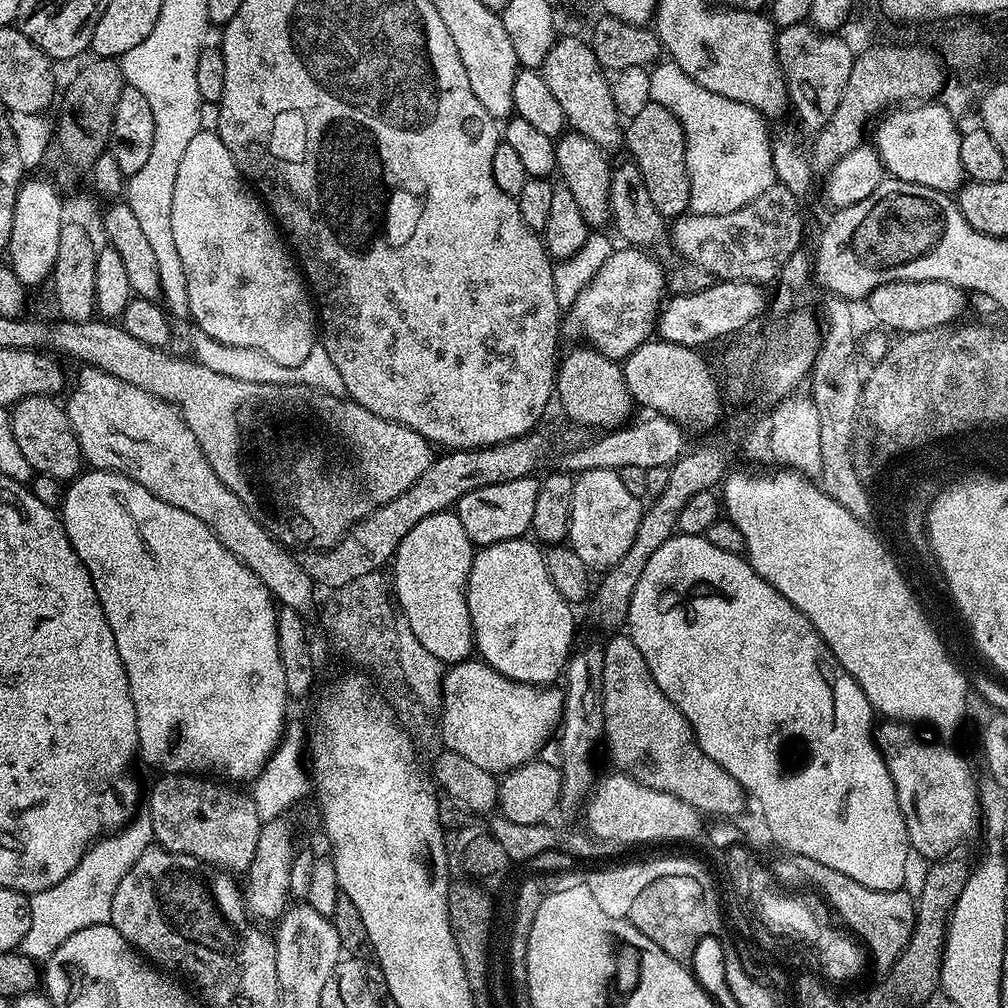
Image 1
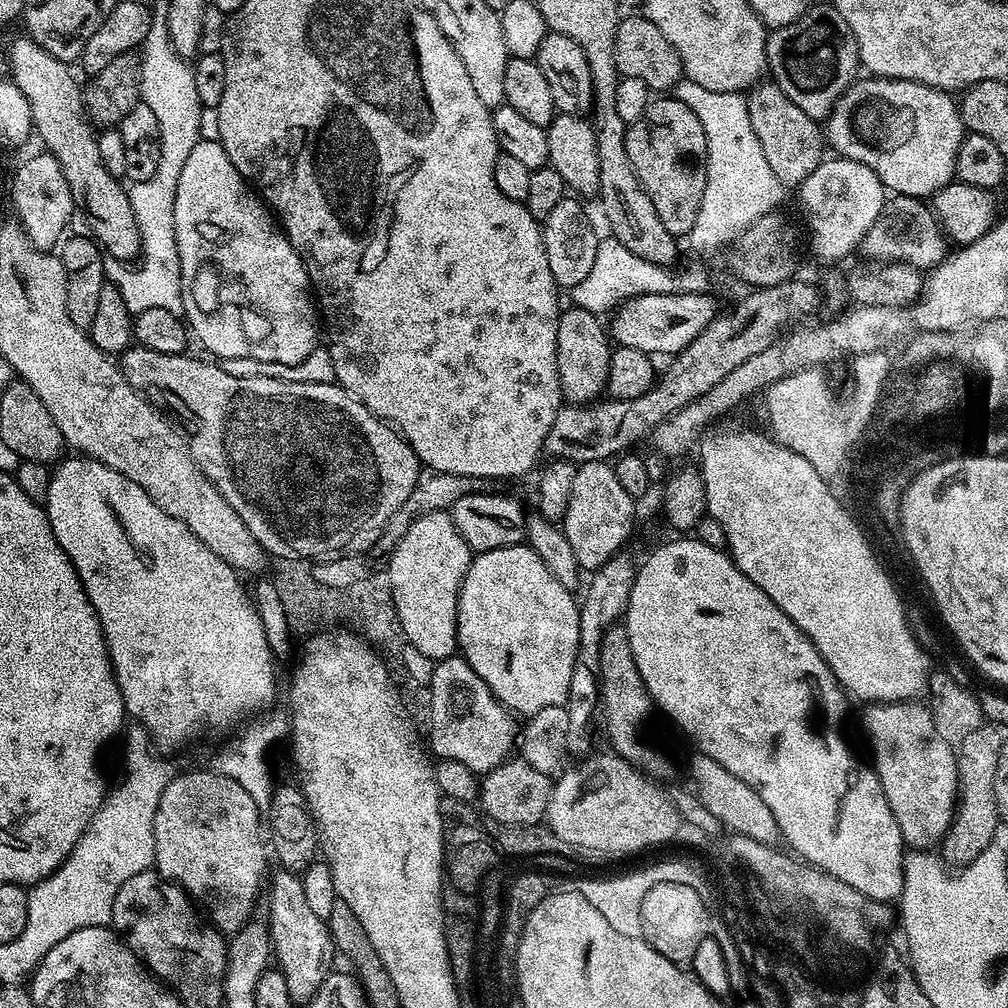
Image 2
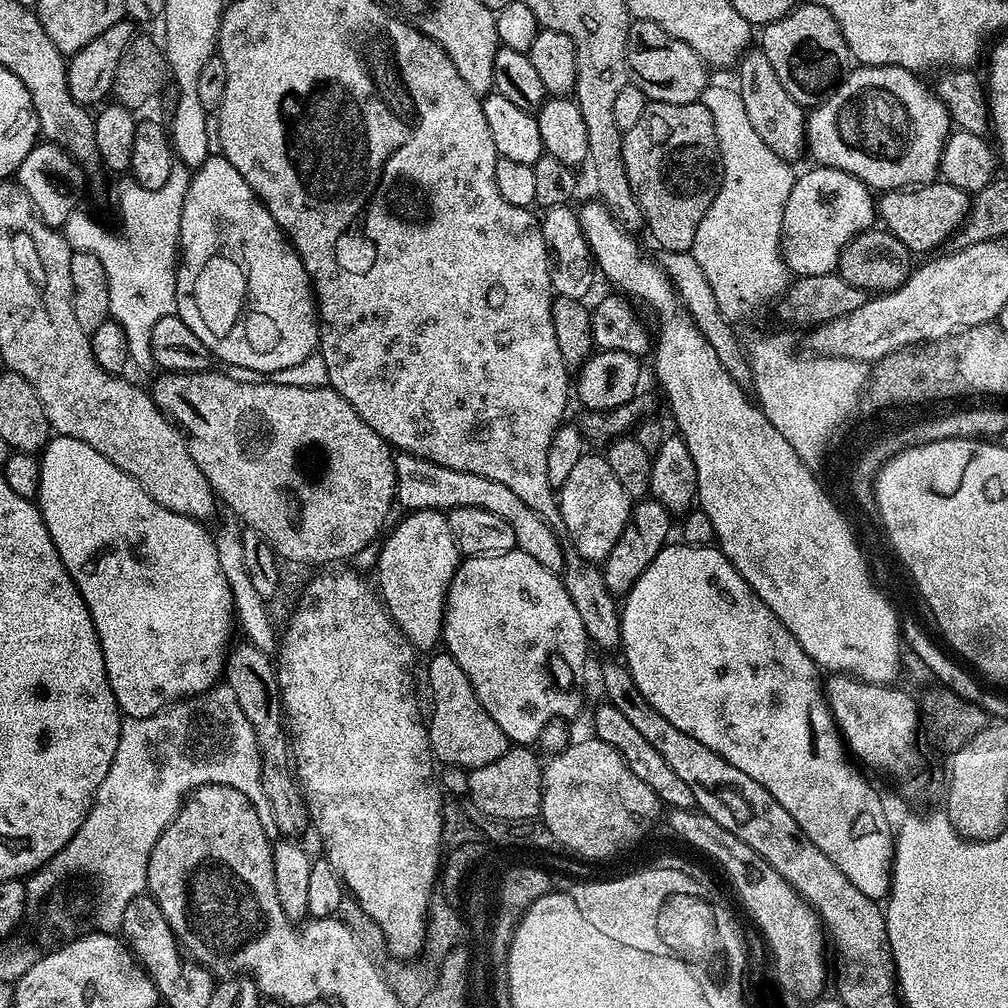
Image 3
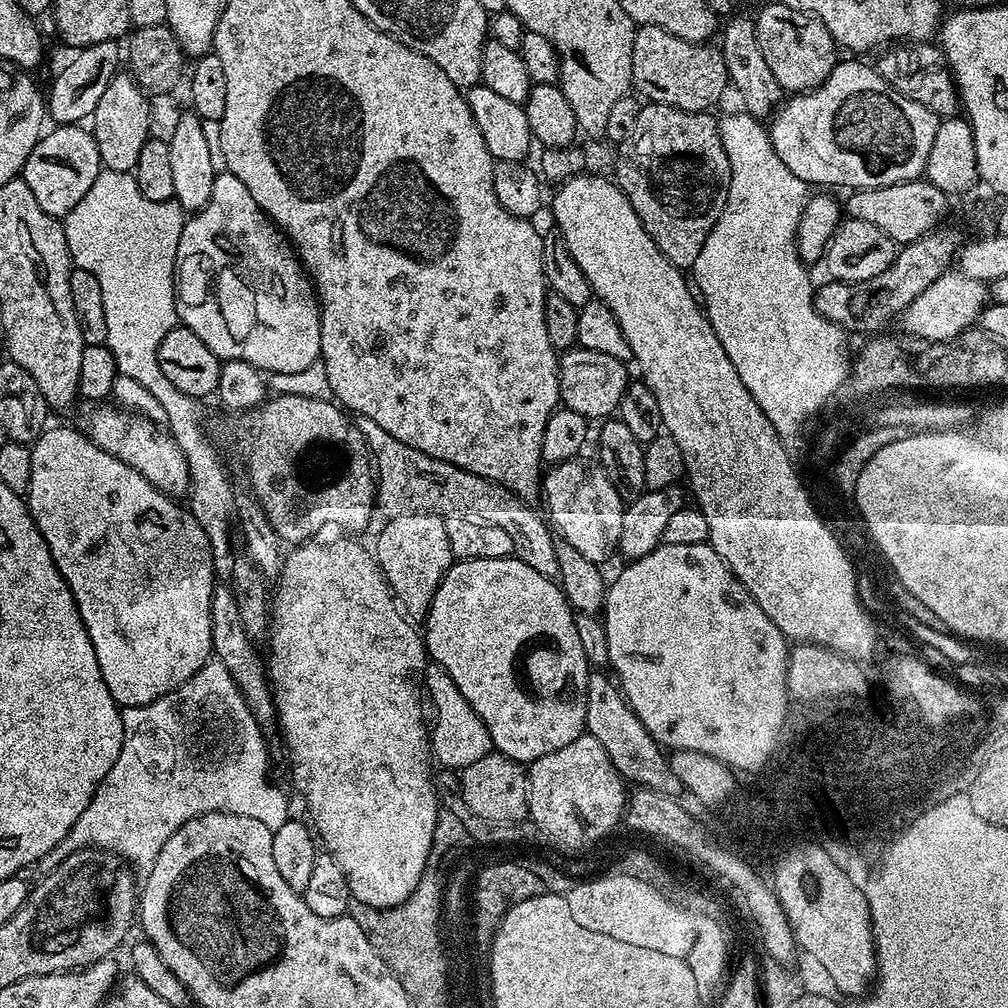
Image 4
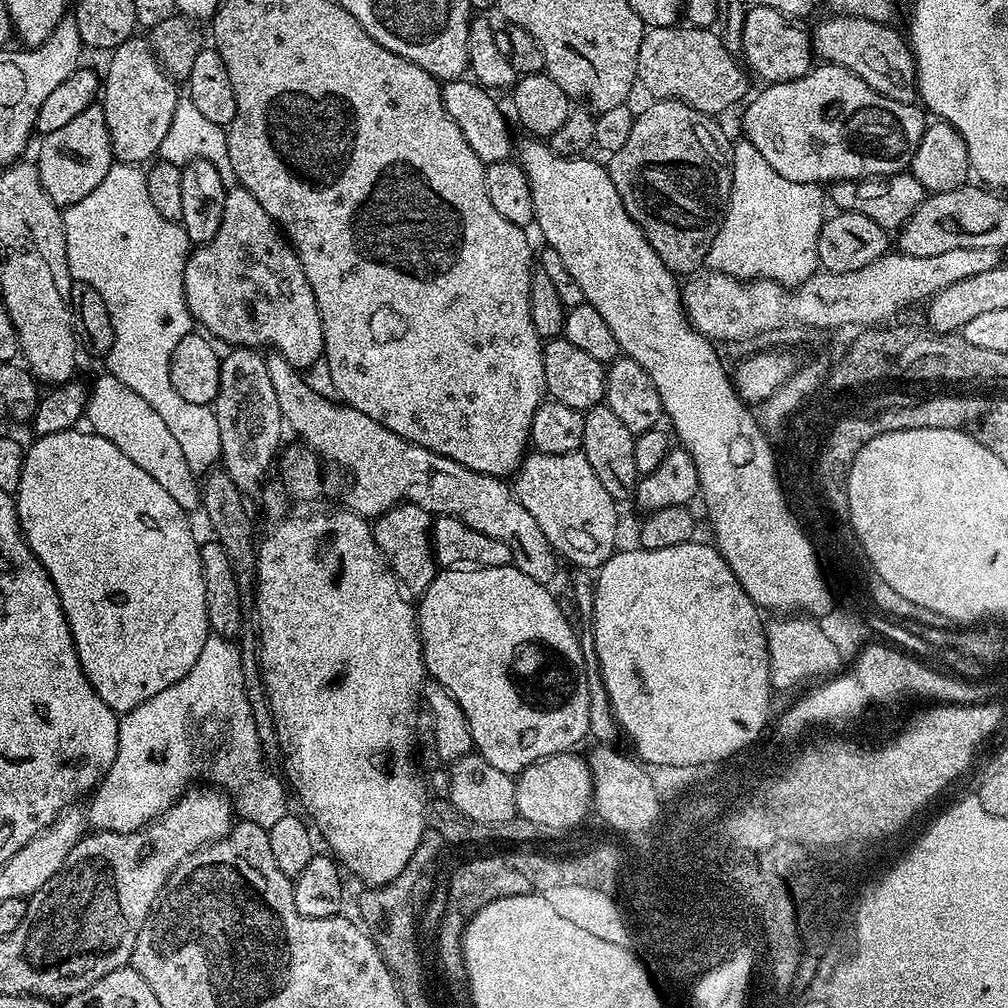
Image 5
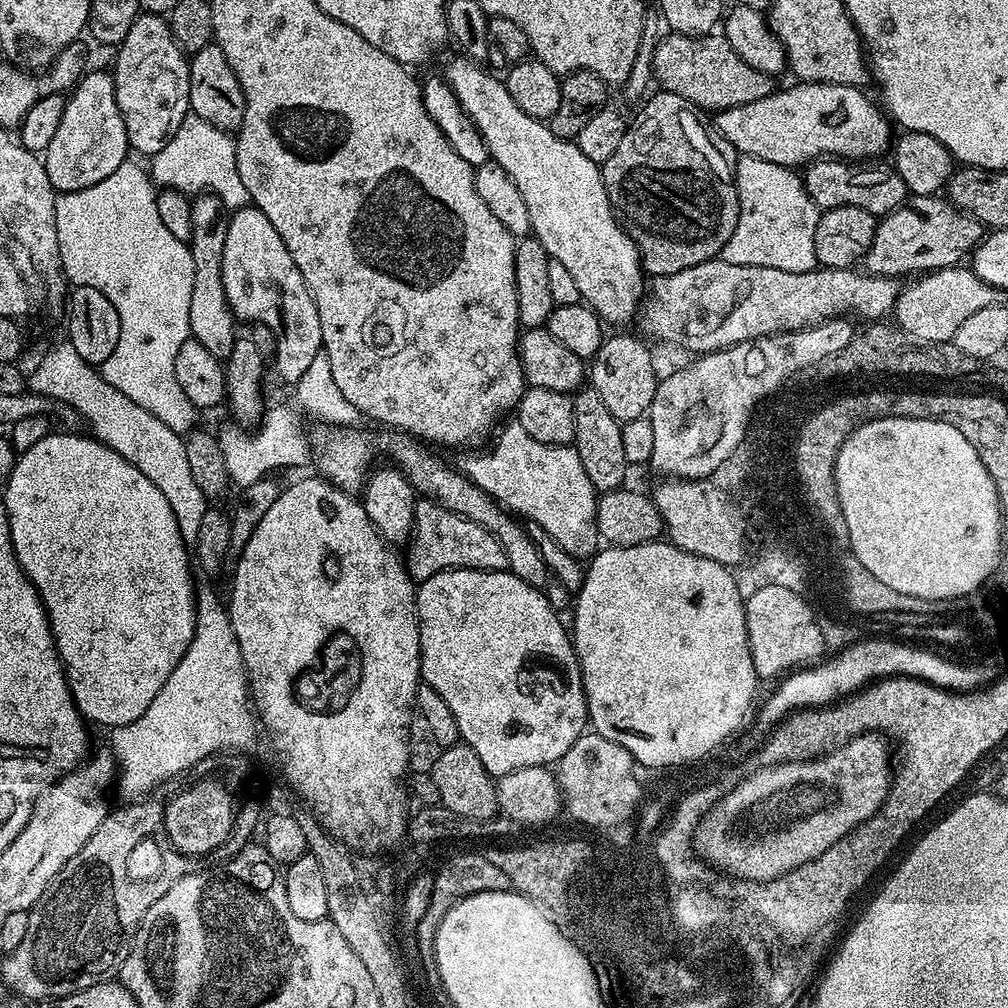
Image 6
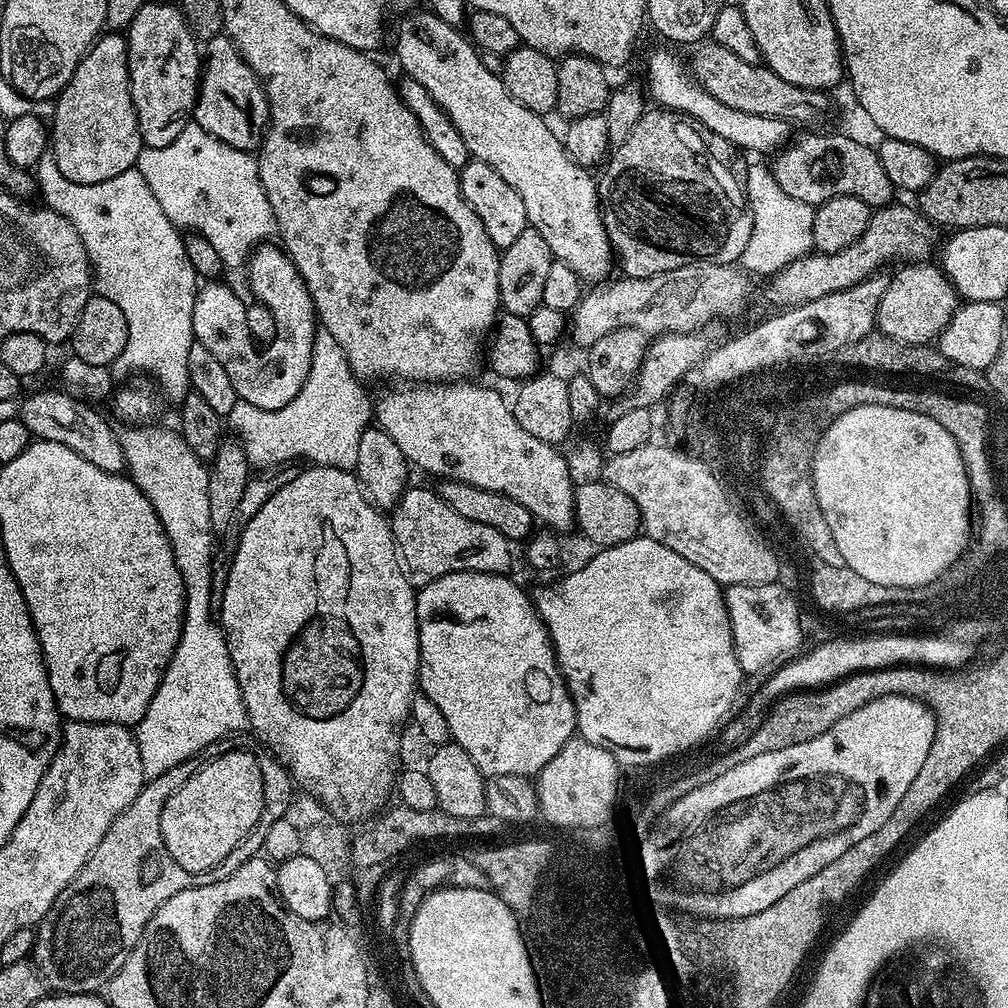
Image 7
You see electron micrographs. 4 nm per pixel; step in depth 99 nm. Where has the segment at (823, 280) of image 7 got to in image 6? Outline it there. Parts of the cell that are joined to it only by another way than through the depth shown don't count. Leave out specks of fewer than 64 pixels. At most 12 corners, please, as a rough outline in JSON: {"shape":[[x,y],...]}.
{"shape":[[943,195],[912,196],[877,223],[862,264],[906,278],[955,268],[984,239]]}

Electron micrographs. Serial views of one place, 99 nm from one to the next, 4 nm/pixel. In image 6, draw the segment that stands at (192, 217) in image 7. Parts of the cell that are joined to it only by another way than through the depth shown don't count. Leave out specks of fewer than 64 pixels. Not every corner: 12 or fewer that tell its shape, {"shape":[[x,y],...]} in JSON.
{"shape":[[191,114],[151,157],[161,189],[249,203],[235,139]]}

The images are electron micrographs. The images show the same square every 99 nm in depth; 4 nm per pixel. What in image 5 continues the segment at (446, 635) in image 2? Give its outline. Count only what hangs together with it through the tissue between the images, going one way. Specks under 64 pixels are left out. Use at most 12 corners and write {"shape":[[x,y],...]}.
{"shape":[[407,502],[373,521],[372,536],[414,598],[438,565],[431,513]]}

